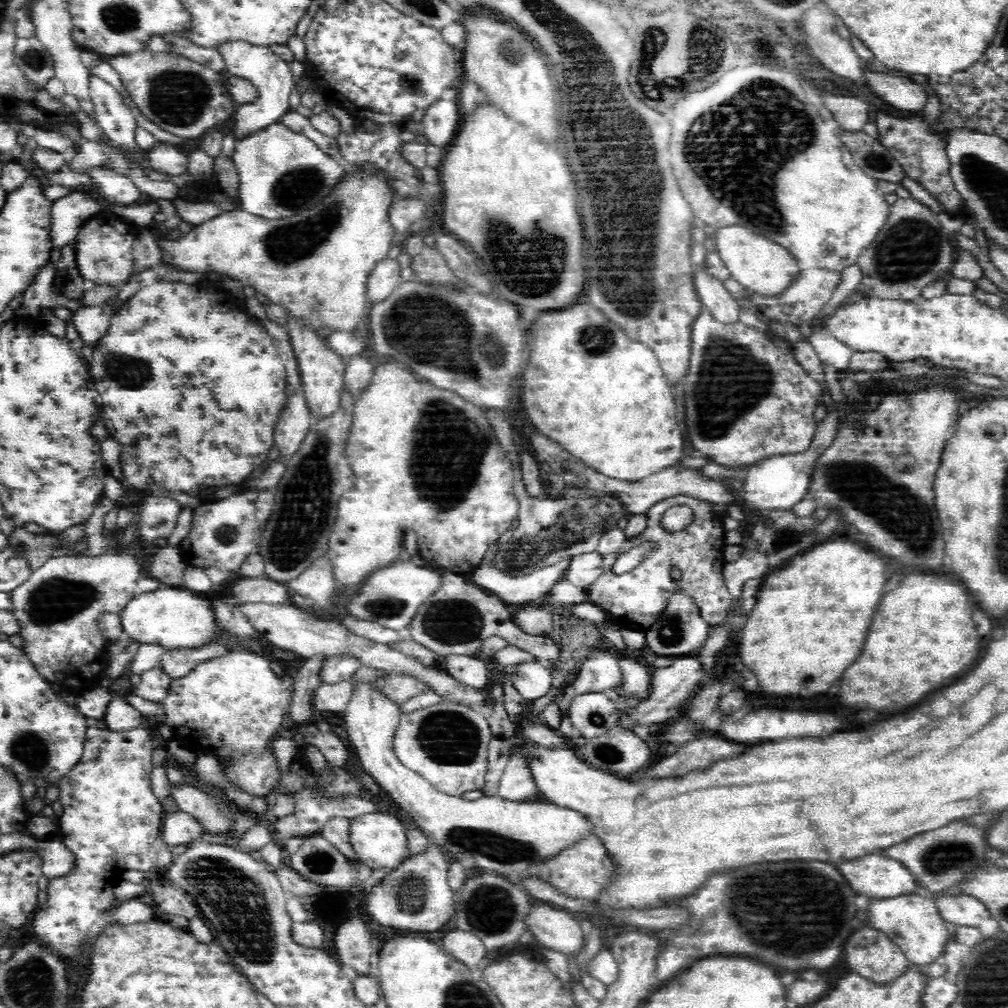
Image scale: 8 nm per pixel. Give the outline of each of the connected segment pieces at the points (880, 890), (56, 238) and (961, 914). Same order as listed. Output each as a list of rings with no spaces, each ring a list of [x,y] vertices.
[[[878,854],[848,860],[848,864],[842,864],[838,870],[858,896],[874,900],[908,894],[915,888],[914,877],[904,865]]]
[[[73,191],[70,195],[57,199],[52,206],[52,238],[54,244],[61,248],[73,242],[79,230],[90,218],[106,210],[106,202],[96,195]]]
[[[966,893],[940,895],[933,898],[940,914],[949,924],[965,924],[968,927],[979,927],[984,920],[990,920],[991,912],[979,898]]]

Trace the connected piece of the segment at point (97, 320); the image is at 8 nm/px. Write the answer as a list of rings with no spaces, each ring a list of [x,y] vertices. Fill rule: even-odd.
[[[106,302],[94,306],[80,306],[72,316],[73,324],[82,340],[88,344],[96,344],[107,332],[110,319],[115,310]]]

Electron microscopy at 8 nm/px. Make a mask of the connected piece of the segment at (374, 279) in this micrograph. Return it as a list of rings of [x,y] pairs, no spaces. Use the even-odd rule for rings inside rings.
[[[386,258],[381,260],[370,272],[366,280],[367,296],[366,301],[370,306],[380,304],[392,293],[398,285],[403,282],[400,277],[400,265],[396,259]]]

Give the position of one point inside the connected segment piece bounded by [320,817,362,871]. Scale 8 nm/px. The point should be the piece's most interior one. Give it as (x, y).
(336, 831)

